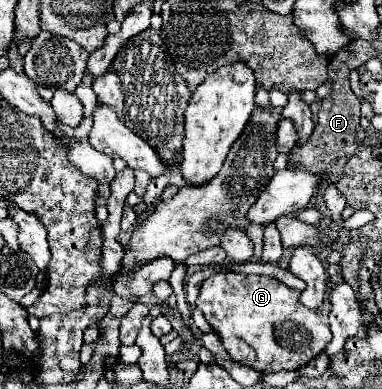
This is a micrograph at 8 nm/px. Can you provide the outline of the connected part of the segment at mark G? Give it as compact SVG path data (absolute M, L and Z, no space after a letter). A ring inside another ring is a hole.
M214 273L202 283L196 307L220 335L224 349L234 361L260 373L296 371L320 355L332 339L328 327L328 299L324 299L326 303L320 311L308 311L298 295L300 291L286 287L274 277ZM234 339L242 339L244 343L234 343Z

